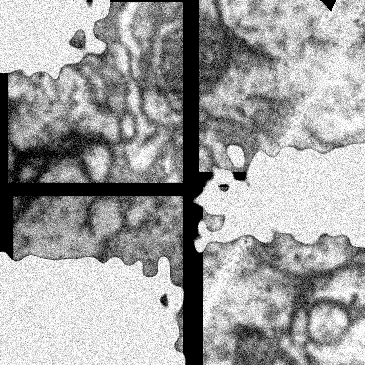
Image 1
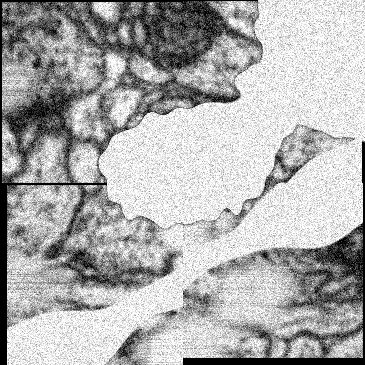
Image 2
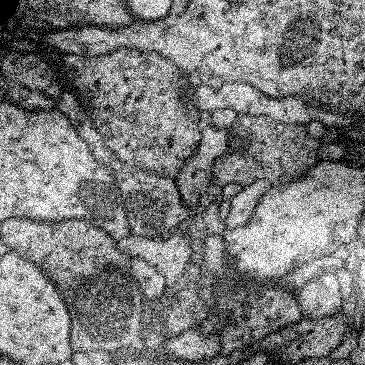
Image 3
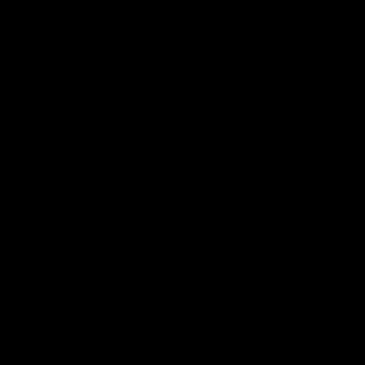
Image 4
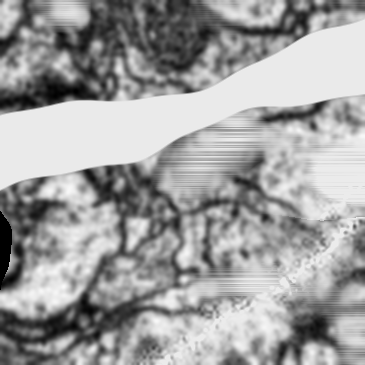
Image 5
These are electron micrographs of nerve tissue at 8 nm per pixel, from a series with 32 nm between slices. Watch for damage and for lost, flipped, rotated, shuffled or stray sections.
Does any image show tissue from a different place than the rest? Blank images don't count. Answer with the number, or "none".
none

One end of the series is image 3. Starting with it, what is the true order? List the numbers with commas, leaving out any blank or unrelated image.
3, 5, 1, 2

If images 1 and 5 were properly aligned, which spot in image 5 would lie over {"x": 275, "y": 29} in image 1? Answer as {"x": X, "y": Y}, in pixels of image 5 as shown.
{"x": 250, "y": 1}

